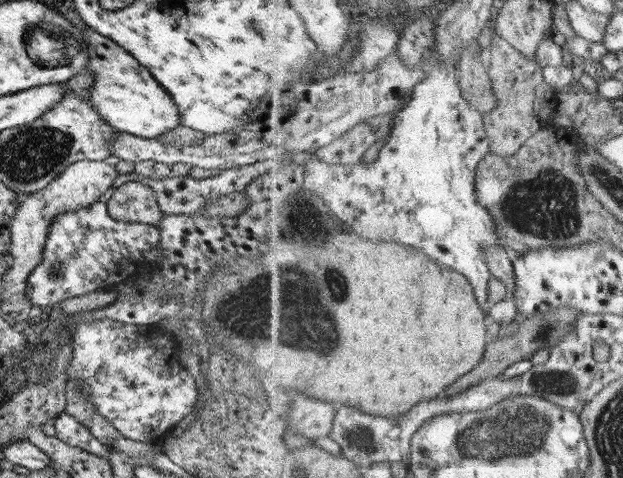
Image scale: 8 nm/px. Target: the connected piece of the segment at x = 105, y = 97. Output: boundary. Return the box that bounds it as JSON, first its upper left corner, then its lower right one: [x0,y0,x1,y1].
[74,25,181,138]

